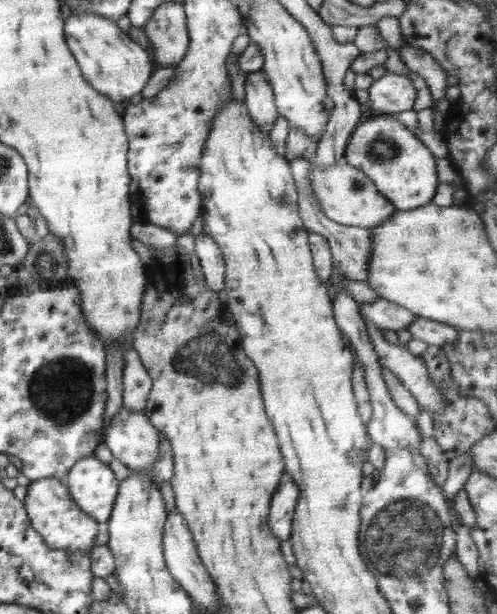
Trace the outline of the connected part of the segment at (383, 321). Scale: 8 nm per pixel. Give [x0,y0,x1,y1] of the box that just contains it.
[359,298,418,329]

